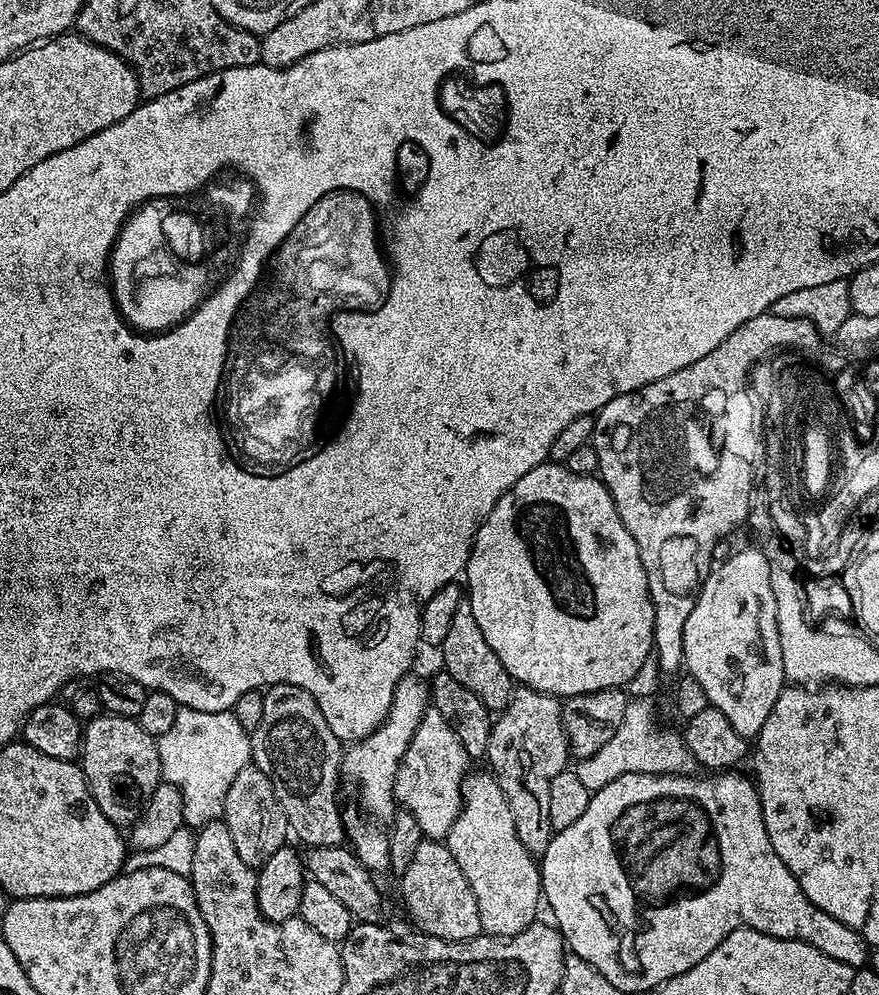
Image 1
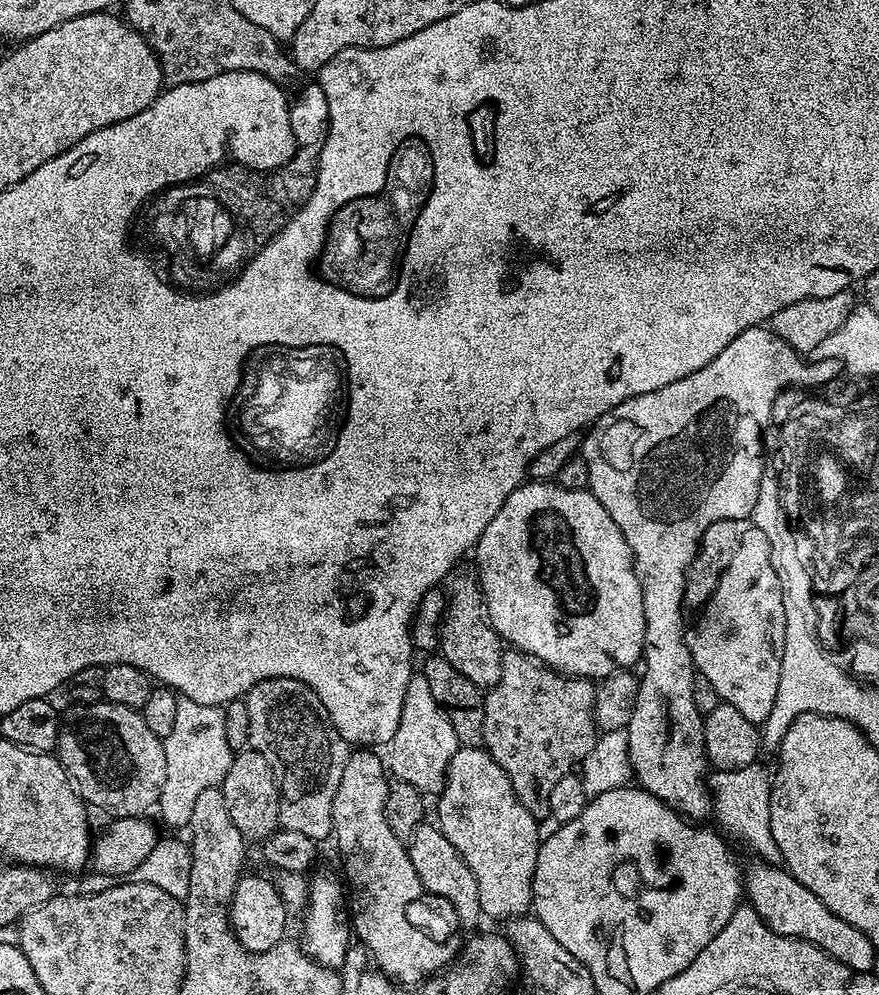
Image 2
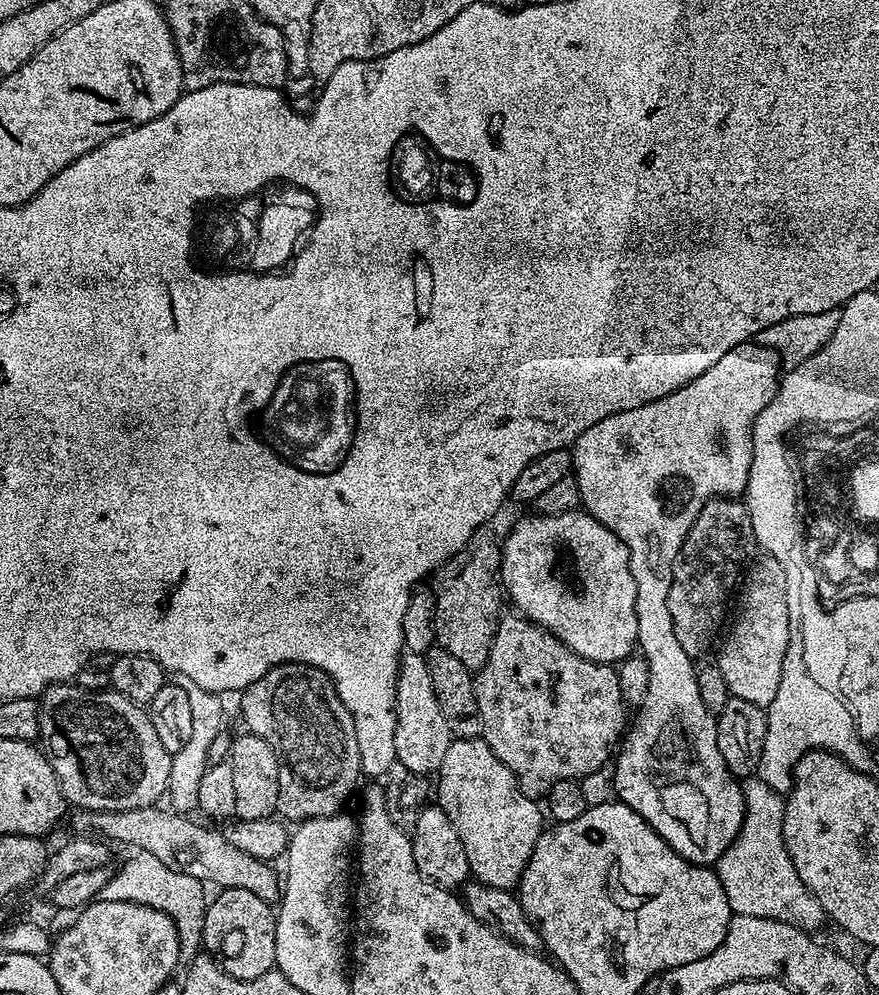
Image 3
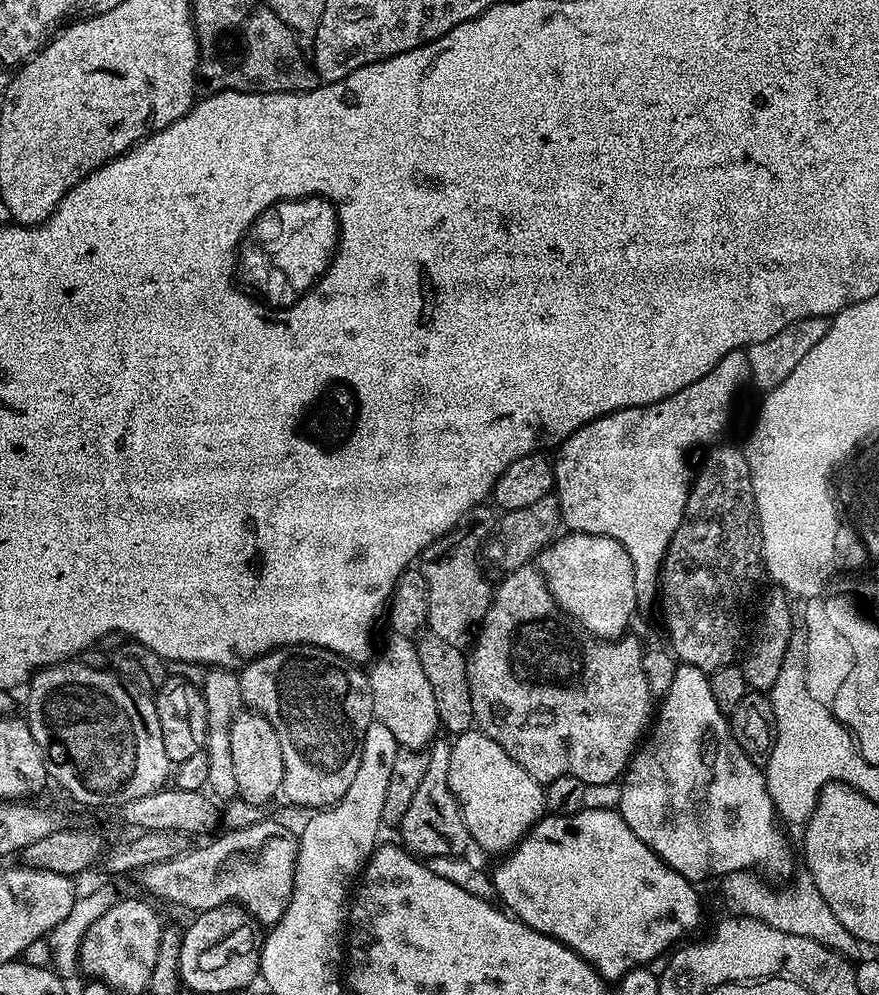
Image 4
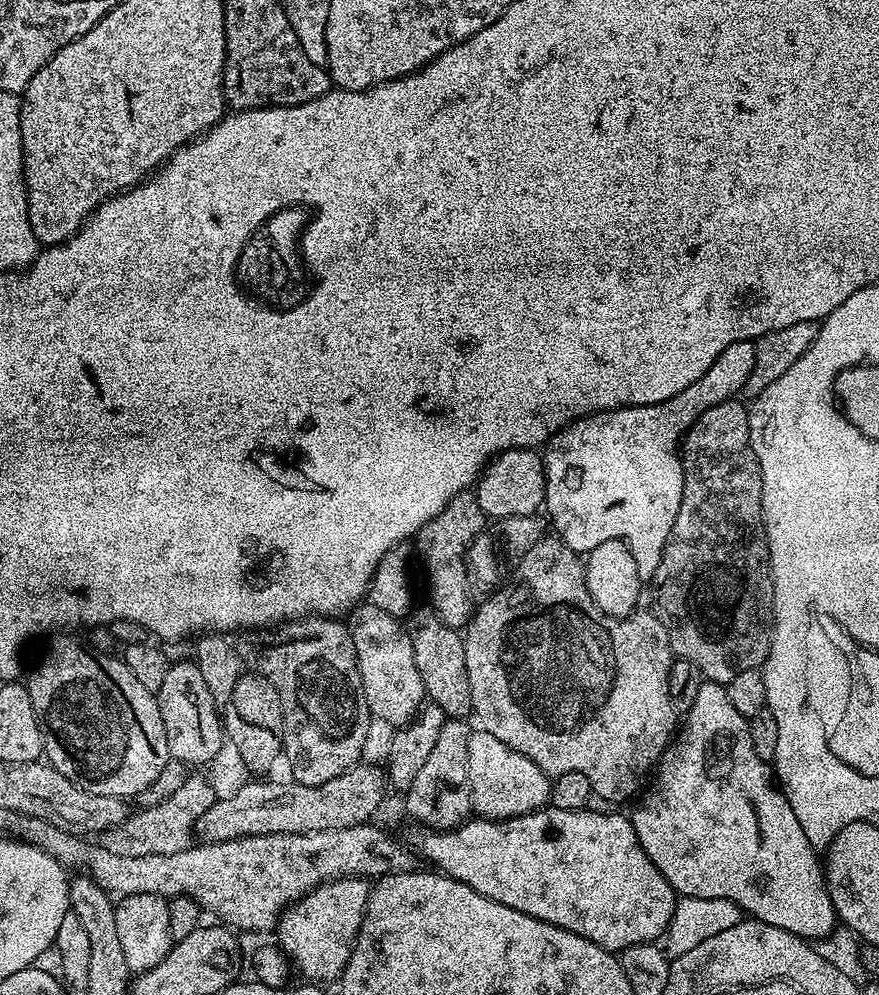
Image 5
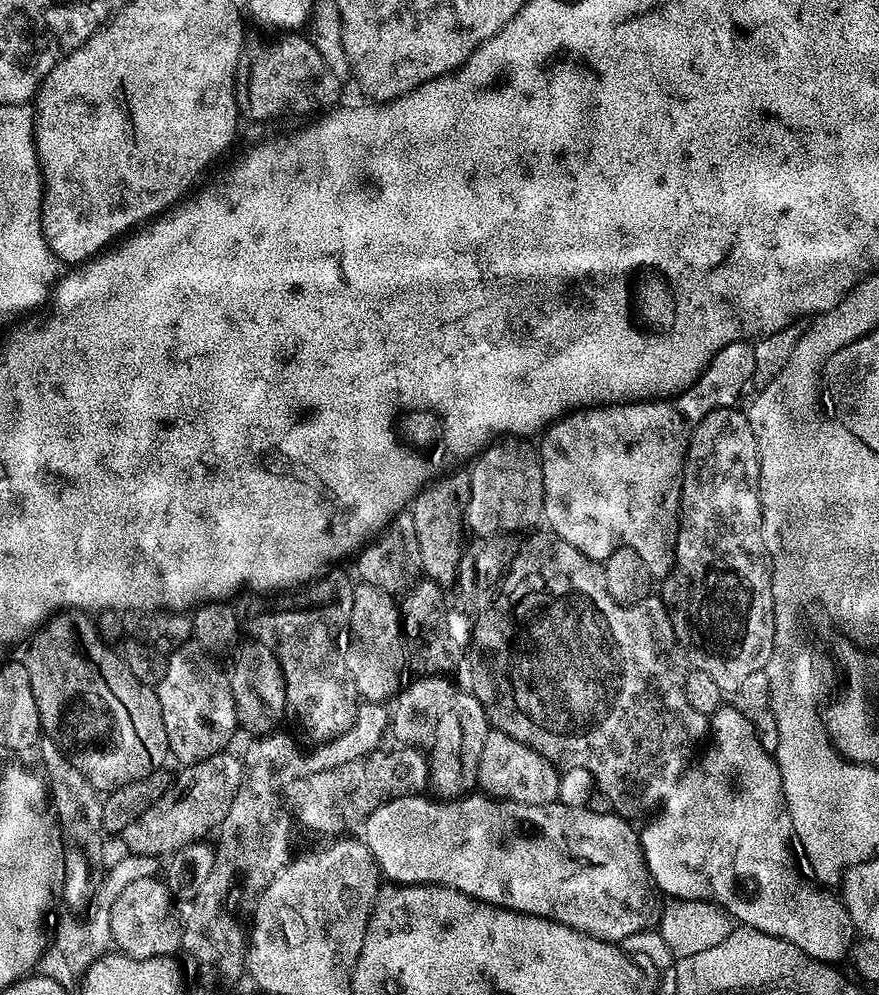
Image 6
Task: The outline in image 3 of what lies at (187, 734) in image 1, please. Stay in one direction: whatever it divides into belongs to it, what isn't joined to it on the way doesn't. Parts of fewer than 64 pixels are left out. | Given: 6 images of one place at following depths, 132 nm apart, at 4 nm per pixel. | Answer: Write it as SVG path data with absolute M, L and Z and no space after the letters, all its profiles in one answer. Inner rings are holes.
M177 671L169 673L169 681L181 687L182 690L189 695L190 711L193 715L193 730L191 730L190 739L186 742L182 749L172 755L171 774L168 779L167 799L170 798L169 805L177 812L185 814L191 813L197 804L198 785L202 780L202 774L208 766L208 748L215 735L224 730L224 708L217 693L204 690L202 686L198 686L186 674Z

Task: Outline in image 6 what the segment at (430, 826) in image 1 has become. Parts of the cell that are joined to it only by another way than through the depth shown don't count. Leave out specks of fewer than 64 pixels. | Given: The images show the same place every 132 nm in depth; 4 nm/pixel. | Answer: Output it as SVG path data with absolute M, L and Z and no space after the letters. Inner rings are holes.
M360 582L353 587L354 606L343 645L346 670L354 678L357 696L368 702L388 702L402 687L400 675L406 672L406 645L400 630L400 609L393 593L378 590L378 586Z

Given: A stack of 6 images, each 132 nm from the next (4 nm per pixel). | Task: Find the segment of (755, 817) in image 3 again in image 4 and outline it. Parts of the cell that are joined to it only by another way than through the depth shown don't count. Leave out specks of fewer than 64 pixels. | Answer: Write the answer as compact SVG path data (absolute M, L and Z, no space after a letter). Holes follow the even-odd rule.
M753 871L731 872L721 879L722 898L726 909L731 915L740 917L750 917L758 921L764 921L782 933L796 934L798 937L810 937L811 940L832 948L846 958L853 958L860 943L846 930L844 926L834 916L834 912L822 898L817 888L813 886L811 879L802 876L795 886L792 896L780 896L776 894L767 881L764 881Z

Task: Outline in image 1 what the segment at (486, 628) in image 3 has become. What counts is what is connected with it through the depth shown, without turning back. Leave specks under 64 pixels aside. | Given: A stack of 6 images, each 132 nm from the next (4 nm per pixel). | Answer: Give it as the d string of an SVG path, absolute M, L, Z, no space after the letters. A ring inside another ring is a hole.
M461 602L458 606L454 619L450 622L450 631L446 633L446 642L439 645L438 652L444 655L443 671L454 674L454 678L458 678L458 682L462 682L466 690L478 694L486 707L490 710L503 710L508 705L514 691L513 678L506 666L498 662L498 654L490 650L490 645L474 618L474 610L470 610L466 602Z

